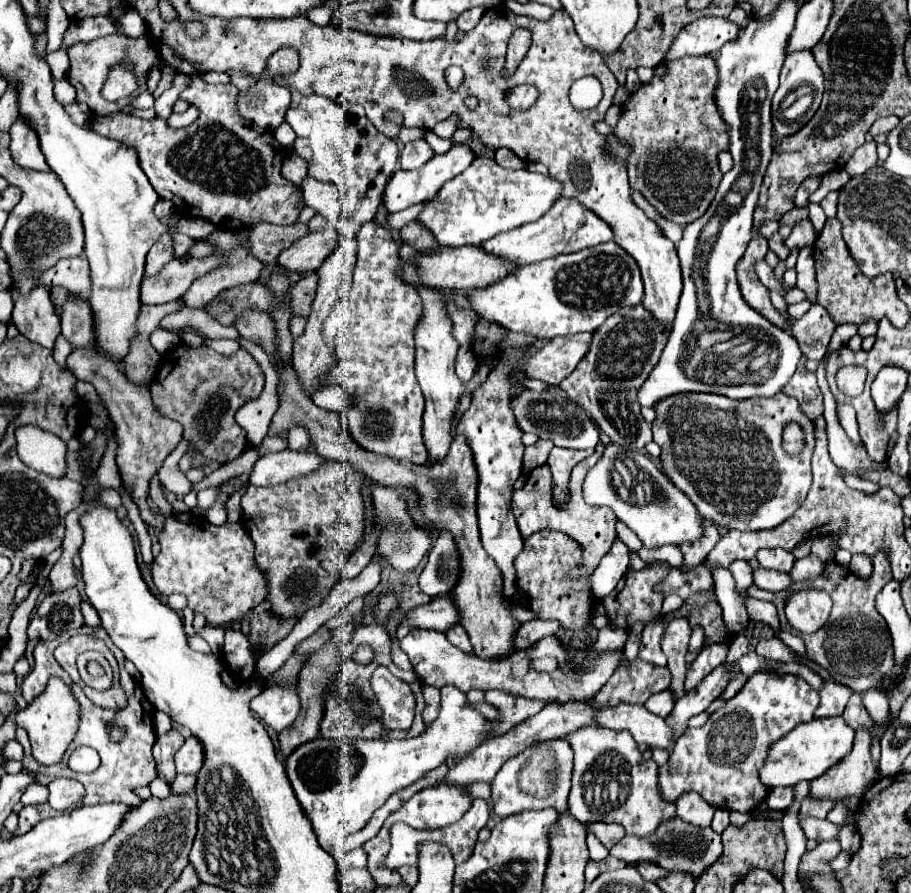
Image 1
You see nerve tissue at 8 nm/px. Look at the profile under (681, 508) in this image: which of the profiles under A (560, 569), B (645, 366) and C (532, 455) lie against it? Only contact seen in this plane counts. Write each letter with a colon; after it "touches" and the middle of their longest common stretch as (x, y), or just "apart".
A: apart
B: touches (625, 447)
C: touches (591, 504)

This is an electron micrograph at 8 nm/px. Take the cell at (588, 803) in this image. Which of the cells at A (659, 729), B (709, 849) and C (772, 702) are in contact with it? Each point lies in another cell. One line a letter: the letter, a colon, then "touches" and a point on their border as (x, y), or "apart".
A: touches (619, 730)
B: touches (650, 835)
C: touches (660, 787)

